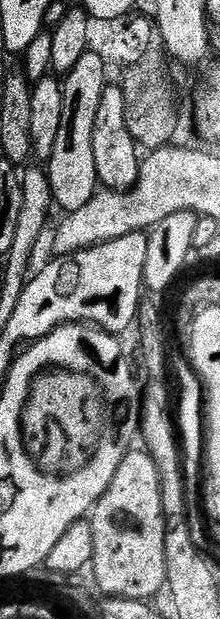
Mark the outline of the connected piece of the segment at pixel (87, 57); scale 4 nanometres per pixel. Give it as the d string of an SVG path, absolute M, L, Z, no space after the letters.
M88 52L63 77L63 123L59 123L59 139L55 139L55 151L51 151L47 172L53 192L53 204L65 213L79 211L79 207L91 203L91 199L99 191L91 134L95 127L99 99L103 99L107 84L105 69L107 70L106 61L99 55Z

